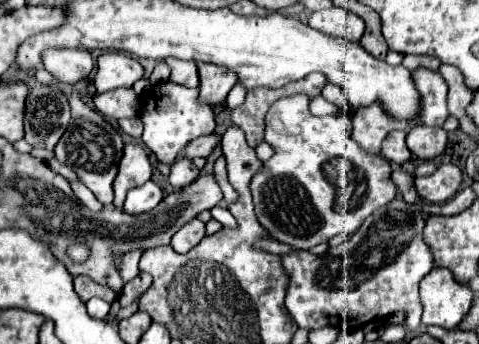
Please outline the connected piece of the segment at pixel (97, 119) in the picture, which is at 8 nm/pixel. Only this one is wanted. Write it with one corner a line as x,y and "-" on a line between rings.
71,94
69,98
71,104
71,124
67,126
65,134
61,136
61,140
55,146
55,158
65,164
71,166
71,170
77,174
77,178
95,194
95,198
101,204
111,204
113,202
113,180
117,174
117,166
119,160
123,156
123,140
121,136
113,130
113,126
109,122
105,122
105,118
95,112
93,108
89,108
83,98
79,94

